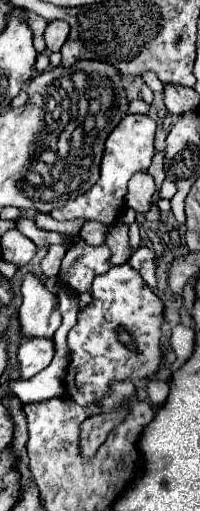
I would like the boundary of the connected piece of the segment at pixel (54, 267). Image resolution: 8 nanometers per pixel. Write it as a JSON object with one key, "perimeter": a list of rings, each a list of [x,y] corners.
{"perimeter":[[[50,245],[48,247],[48,253],[42,257],[42,261],[40,261],[40,267],[42,267],[42,273],[46,275],[46,277],[56,277],[58,273],[60,273],[60,261],[62,261],[62,257],[64,257],[64,247],[60,247],[60,245]]]}

